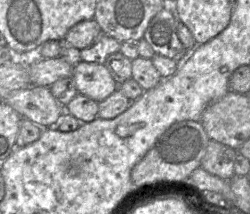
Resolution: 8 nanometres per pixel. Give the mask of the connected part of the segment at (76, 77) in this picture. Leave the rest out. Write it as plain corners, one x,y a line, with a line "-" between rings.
81,60
73,66
71,77
79,94
97,102
110,96
119,86
104,63

